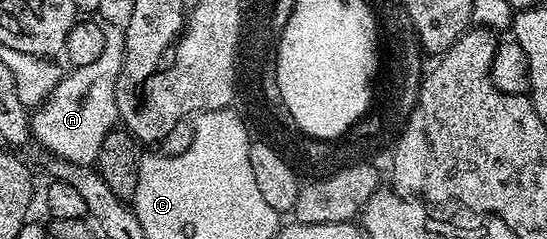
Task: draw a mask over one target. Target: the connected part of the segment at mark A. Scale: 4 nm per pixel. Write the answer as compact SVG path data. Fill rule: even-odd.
M96 58L90 64L74 67L71 72L71 75L58 82L45 104L30 115L30 133L59 159L92 165L105 136L116 127L120 117L117 82L121 66L117 58Z

